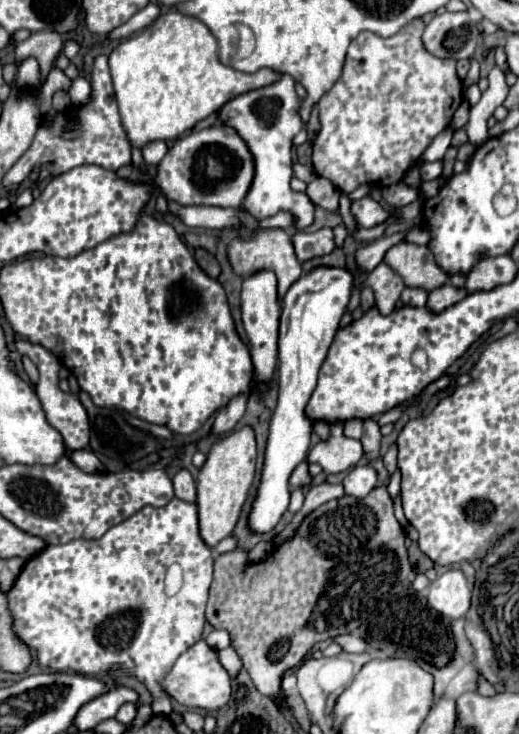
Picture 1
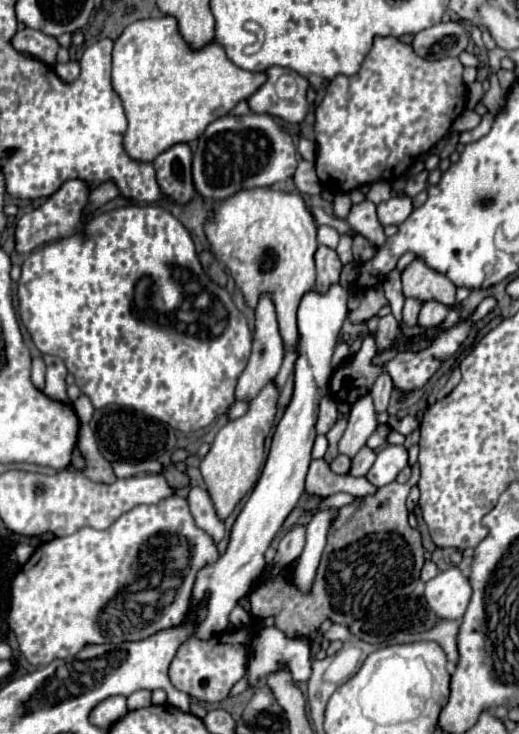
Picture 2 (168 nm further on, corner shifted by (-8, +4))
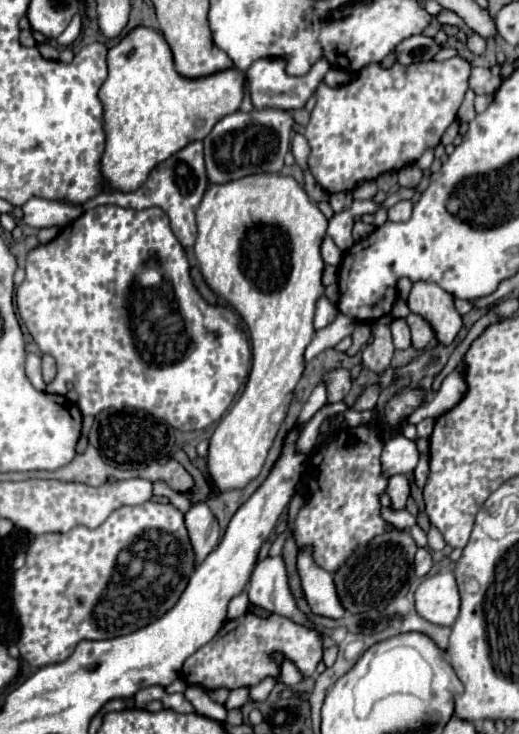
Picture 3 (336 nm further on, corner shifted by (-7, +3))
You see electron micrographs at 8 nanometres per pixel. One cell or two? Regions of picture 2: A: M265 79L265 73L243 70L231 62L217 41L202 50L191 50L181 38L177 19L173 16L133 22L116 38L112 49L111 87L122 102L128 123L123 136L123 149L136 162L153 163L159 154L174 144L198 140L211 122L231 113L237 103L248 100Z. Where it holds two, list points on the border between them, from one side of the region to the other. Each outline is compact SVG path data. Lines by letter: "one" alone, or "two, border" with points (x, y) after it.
A: one

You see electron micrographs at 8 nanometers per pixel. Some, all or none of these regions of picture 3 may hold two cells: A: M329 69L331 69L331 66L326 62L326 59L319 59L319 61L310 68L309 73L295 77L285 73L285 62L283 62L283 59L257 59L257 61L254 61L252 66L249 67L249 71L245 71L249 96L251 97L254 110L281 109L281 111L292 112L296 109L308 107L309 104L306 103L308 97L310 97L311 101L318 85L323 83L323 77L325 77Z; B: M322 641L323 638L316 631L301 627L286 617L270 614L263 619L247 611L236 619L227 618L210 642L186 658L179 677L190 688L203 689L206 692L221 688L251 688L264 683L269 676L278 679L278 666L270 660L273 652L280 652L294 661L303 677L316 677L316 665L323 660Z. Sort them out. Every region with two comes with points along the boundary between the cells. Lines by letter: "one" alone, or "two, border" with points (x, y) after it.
A: one
B: one

